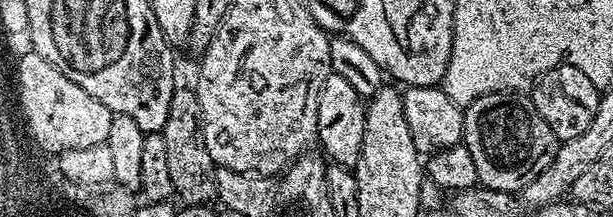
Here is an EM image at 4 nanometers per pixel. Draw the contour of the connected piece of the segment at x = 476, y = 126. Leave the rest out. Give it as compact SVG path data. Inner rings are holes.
M495 92L464 108L462 143L474 158L477 178L483 187L520 194L527 184L542 174L542 170L546 170L546 166L550 166L558 141L554 130L542 122L527 95Z

